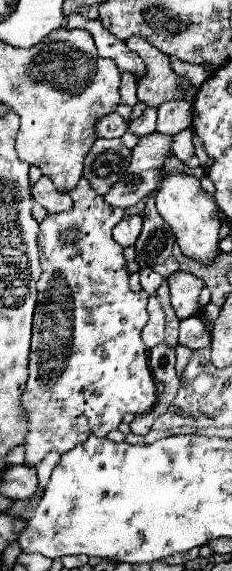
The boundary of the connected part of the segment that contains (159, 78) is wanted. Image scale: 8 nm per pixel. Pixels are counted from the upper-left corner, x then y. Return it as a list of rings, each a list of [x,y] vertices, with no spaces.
[[[140,36],[128,38],[126,46],[132,52],[136,52],[146,64],[146,74],[144,78],[138,78],[138,84],[136,84],[136,94],[140,102],[144,102],[146,106],[160,106],[162,102],[168,102],[168,100],[178,100],[178,98],[192,100],[194,98],[196,90],[184,94],[176,88],[178,76],[170,68],[168,56],[162,54],[156,46],[148,44]]]

